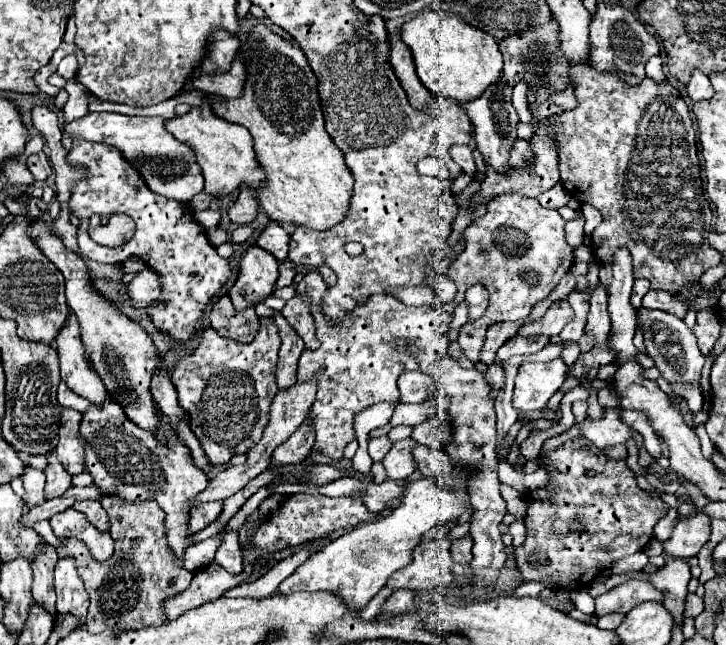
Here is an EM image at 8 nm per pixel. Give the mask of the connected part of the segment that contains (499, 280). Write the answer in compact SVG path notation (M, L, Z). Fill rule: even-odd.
M500 194L496 198L492 198L486 204L486 214L482 218L476 218L466 230L464 230L464 240L466 240L466 248L464 252L450 264L448 268L448 276L454 280L458 292L454 296L452 302L462 302L464 300L464 292L470 284L480 282L488 288L490 292L490 304L484 312L484 316L480 316L478 322L470 322L464 324L460 334L458 334L458 344L464 350L464 354L478 364L480 362L480 348L484 344L484 330L490 324L496 322L504 322L504 320L526 320L530 310L534 308L536 302L542 302L550 296L550 292L558 286L560 278L570 270L572 262L574 262L574 248L566 242L564 236L564 220L556 210L546 210L538 204L538 200L534 198L526 198L520 194Z

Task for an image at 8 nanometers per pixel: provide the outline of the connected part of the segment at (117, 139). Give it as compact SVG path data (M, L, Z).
M88 112L86 116L64 124L62 132L70 138L106 142L120 148L120 152L124 152L124 156L128 156L128 160L132 160L132 164L140 168L140 174L144 176L144 180L148 180L148 188L166 198L188 204L190 198L204 188L204 178L200 176L200 166L196 164L192 148L184 142L178 142L164 128L164 118L160 116L144 118L110 112Z

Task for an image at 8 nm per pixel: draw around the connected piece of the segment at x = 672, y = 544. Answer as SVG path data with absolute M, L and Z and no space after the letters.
M698 512L690 518L678 518L672 536L662 542L664 552L674 558L692 558L710 540L710 516Z

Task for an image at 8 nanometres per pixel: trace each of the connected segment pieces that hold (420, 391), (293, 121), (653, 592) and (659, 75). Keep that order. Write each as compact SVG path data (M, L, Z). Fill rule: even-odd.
M410 370L402 372L398 378L398 388L400 388L400 402L406 404L420 404L426 400L426 386L430 378L422 374L420 370Z
M258 22L248 32L248 38L238 50L238 58L246 66L246 80L242 94L238 98L210 96L212 112L228 118L228 122L242 124L250 130L254 138L256 160L264 172L264 182L256 188L256 198L260 206L268 212L270 220L280 224L304 224L314 230L328 230L346 216L348 200L352 194L352 174L344 164L340 148L332 142L324 128L324 116L320 110L320 98L316 90L316 76L304 56L304 52L290 40L274 34L266 24Z
M628 580L596 598L596 616L622 612L628 614L642 602L664 604L664 592L652 586L650 580Z
M656 54L652 60L646 62L646 76L652 76L652 80L662 82L664 80L664 56Z

